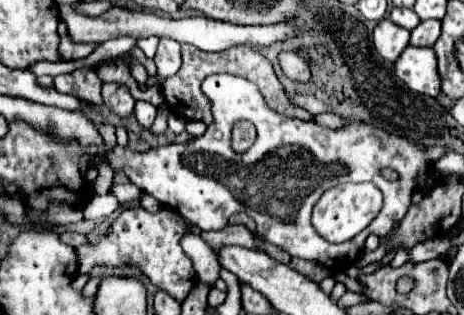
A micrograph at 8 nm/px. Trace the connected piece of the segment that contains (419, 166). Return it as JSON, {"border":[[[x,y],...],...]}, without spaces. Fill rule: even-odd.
{"border":[[[209,75],[201,83],[201,91],[211,101],[211,113],[213,113],[213,123],[207,127],[207,131],[201,137],[195,137],[187,143],[163,145],[163,147],[157,147],[145,153],[133,153],[131,149],[115,147],[111,153],[105,155],[111,167],[115,171],[125,171],[131,183],[135,183],[139,189],[143,189],[157,201],[161,201],[171,211],[177,211],[181,217],[185,217],[191,225],[199,227],[201,231],[219,231],[227,225],[233,213],[243,211],[257,223],[257,233],[261,239],[285,249],[291,257],[321,263],[331,273],[341,273],[347,265],[353,265],[355,259],[363,253],[365,239],[371,233],[377,237],[385,237],[393,229],[393,225],[405,217],[409,209],[409,201],[411,201],[411,191],[415,191],[415,177],[423,173],[425,169],[429,169],[441,155],[447,153],[445,147],[429,147],[427,151],[421,151],[413,141],[399,139],[397,135],[387,135],[367,123],[361,123],[361,125],[351,123],[345,129],[331,131],[311,121],[301,121],[301,119],[279,115],[265,103],[257,85],[243,77]],[[239,119],[249,119],[257,127],[255,143],[243,153],[235,153],[231,148],[231,131]],[[385,167],[395,169],[399,173],[399,179],[393,183],[383,179],[381,169]],[[361,181],[371,181],[373,185],[381,189],[383,207],[379,215],[369,223],[367,229],[363,229],[351,241],[329,243],[323,237],[319,237],[319,233],[315,231],[315,227],[311,227],[311,221],[309,221],[311,209],[315,207],[319,197],[335,185],[361,183]]]}

